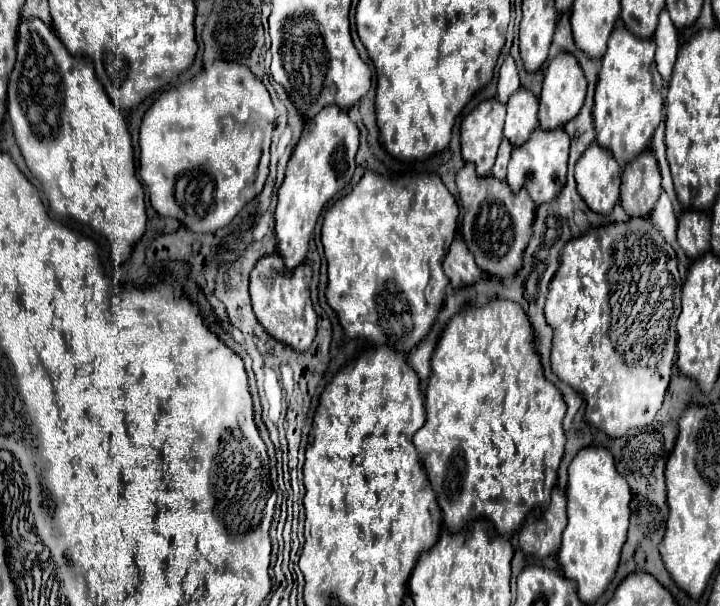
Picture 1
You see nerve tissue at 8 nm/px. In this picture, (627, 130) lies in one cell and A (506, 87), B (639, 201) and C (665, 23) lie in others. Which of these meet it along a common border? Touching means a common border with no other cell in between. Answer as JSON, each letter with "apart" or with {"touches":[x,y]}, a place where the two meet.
{"A":"apart","B":{"touches":[634,157]},"C":{"touches":[656,62]}}

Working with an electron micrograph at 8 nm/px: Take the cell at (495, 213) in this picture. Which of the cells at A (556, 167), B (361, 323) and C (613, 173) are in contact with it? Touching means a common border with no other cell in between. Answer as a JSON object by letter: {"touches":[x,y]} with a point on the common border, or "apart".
{"A":{"touches":[519,190]},"B":{"touches":[460,213]},"C":"apart"}

